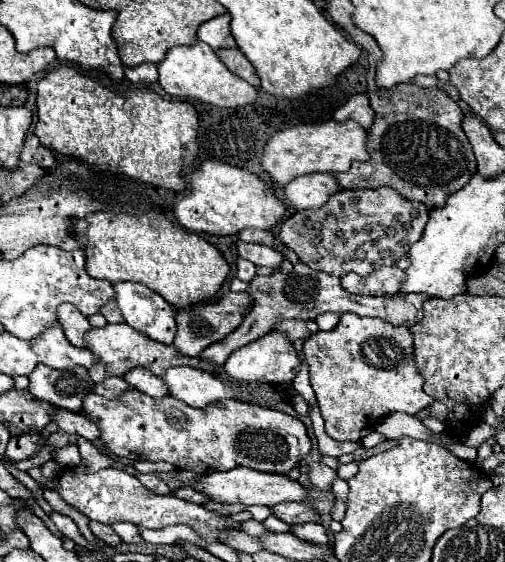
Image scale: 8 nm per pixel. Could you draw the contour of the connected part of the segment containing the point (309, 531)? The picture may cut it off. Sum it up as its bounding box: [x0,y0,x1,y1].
[293,522,329,544]

